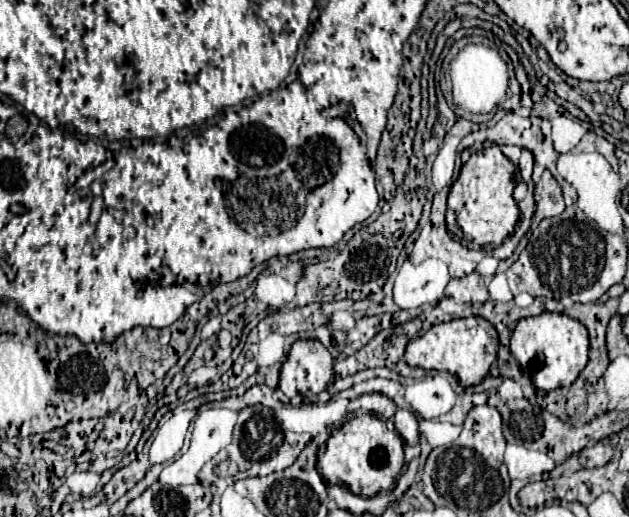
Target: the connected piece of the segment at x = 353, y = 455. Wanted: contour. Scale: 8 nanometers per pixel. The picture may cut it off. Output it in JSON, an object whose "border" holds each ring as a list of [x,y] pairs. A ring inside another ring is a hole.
{"border":[[[372,414],[354,416],[340,430],[336,430],[326,444],[318,448],[318,472],[328,486],[334,482],[348,486],[354,494],[372,498],[380,492],[388,492],[404,466],[404,440],[398,432],[390,430],[384,420]]]}

